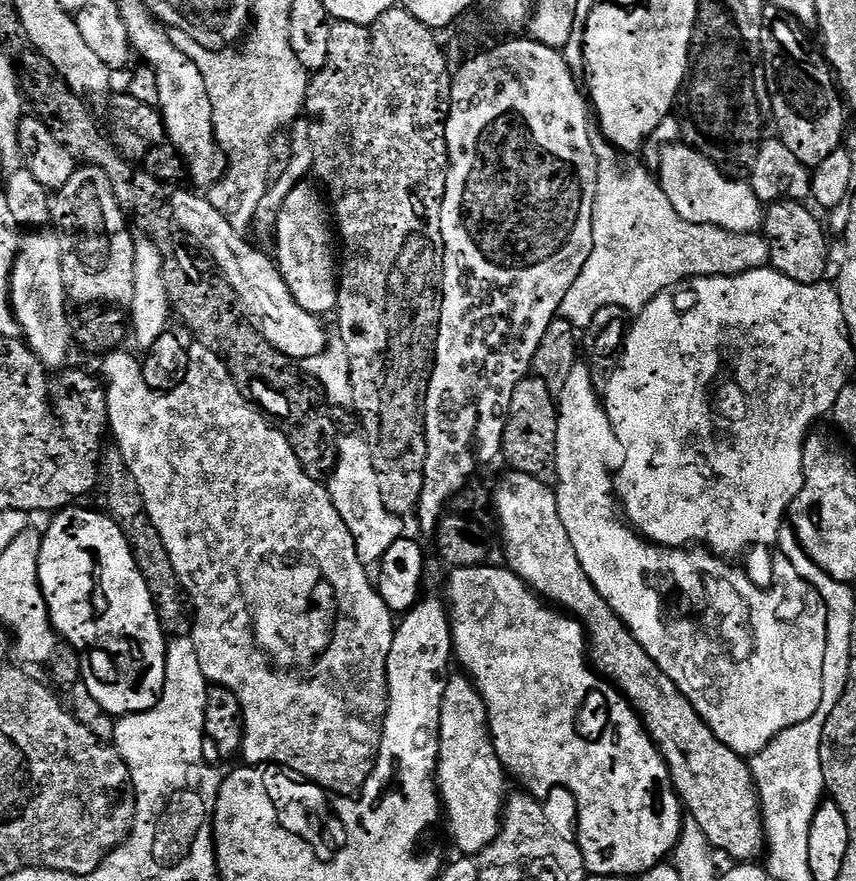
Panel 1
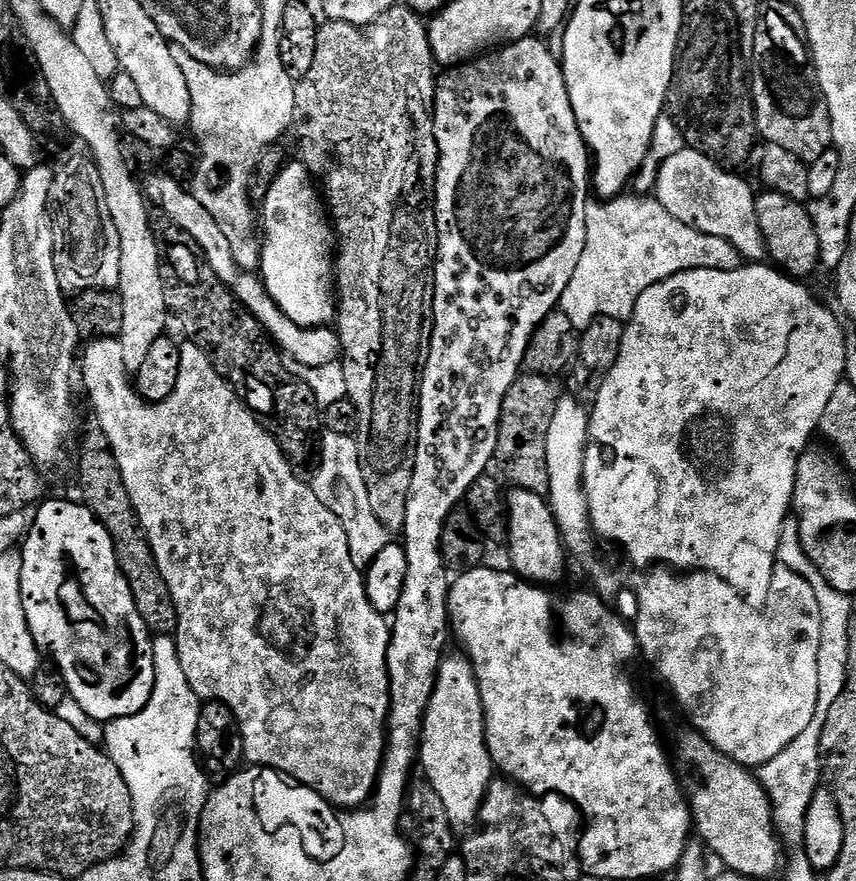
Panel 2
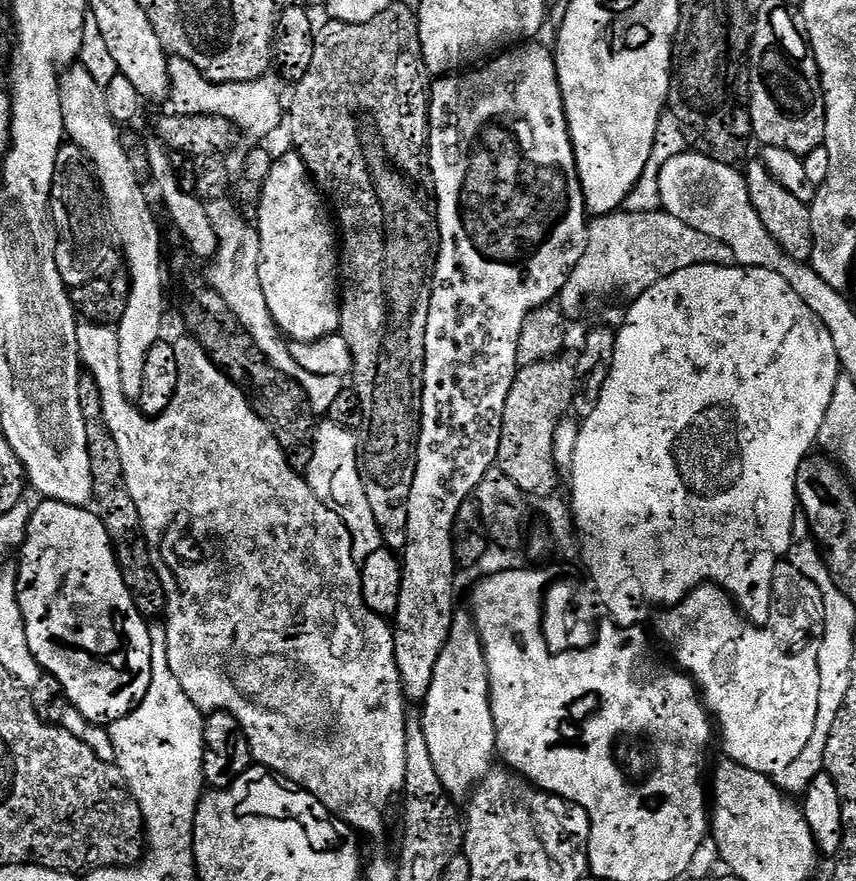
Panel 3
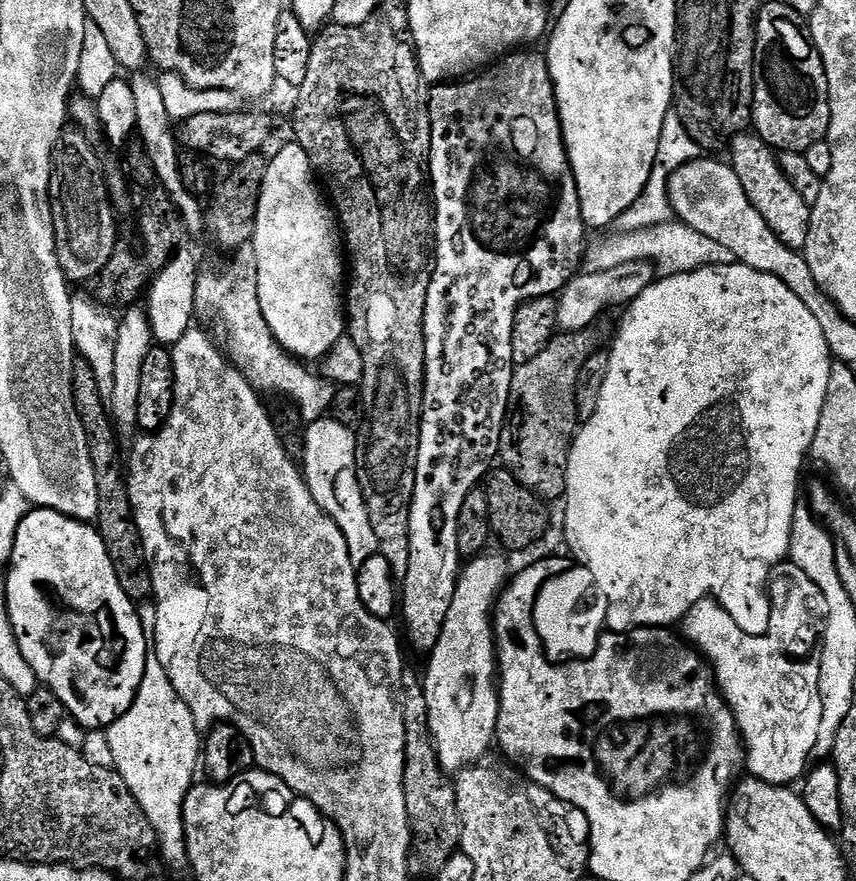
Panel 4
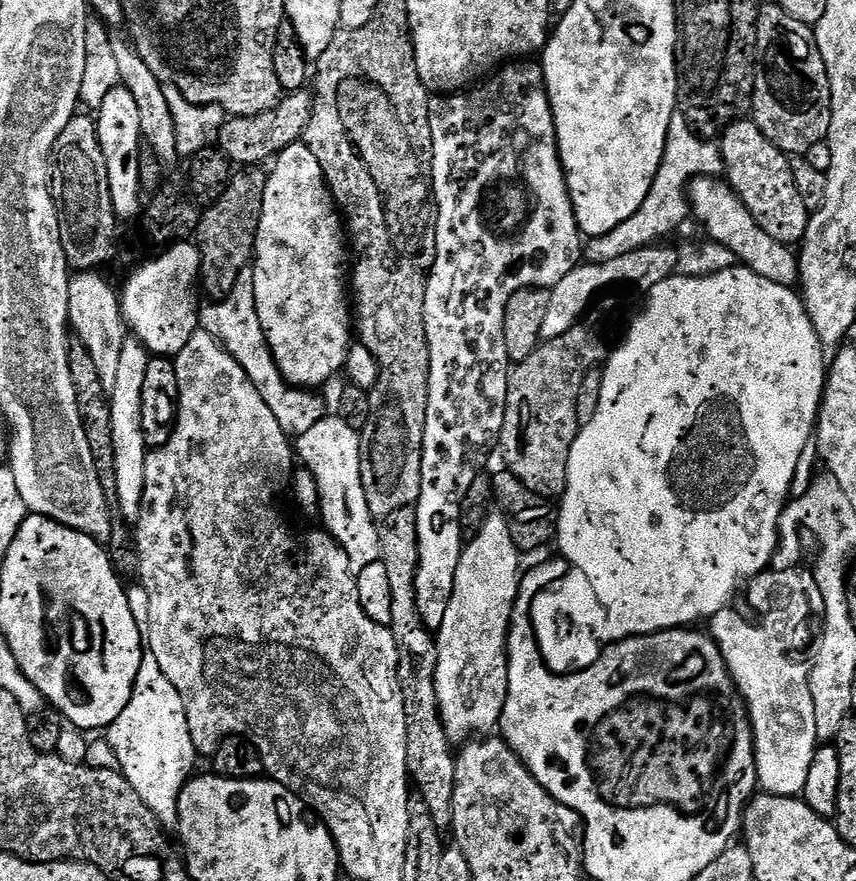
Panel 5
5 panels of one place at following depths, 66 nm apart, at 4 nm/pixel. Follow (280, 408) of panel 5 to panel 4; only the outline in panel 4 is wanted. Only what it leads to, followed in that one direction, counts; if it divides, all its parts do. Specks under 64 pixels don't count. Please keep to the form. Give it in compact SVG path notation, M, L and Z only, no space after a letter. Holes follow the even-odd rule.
M242 247L235 251L230 266L222 269L220 274L214 268L201 267L196 275L195 310L198 314L205 312L220 319L224 336L228 339L227 355L257 393L273 392L276 396L286 396L298 406L307 423L321 420L332 407L337 387L315 373L309 374L305 369L307 367L288 355L274 338L270 326L266 326L266 318L262 318L262 302L258 302L258 276L248 272L248 264L252 264L252 272L256 271L257 255L252 252L252 260L248 260Z

